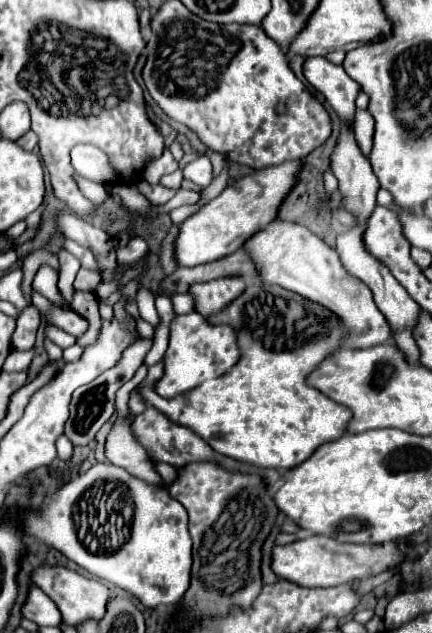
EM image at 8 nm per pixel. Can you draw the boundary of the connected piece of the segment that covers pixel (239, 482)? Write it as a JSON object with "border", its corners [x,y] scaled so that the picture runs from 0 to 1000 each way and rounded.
{"border":[[[442,731],[414,741],[410,760],[391,769],[391,782],[410,788],[438,810],[438,842],[447,852],[447,902],[442,902],[442,927],[424,940],[419,965],[428,975],[479,975],[479,972],[521,972],[539,956],[572,959],[595,943],[609,918],[600,905],[600,883],[604,883],[604,861],[623,845],[641,801],[632,795],[632,782],[609,766],[604,754],[595,750],[553,750],[512,741],[507,735],[488,731]]]}

